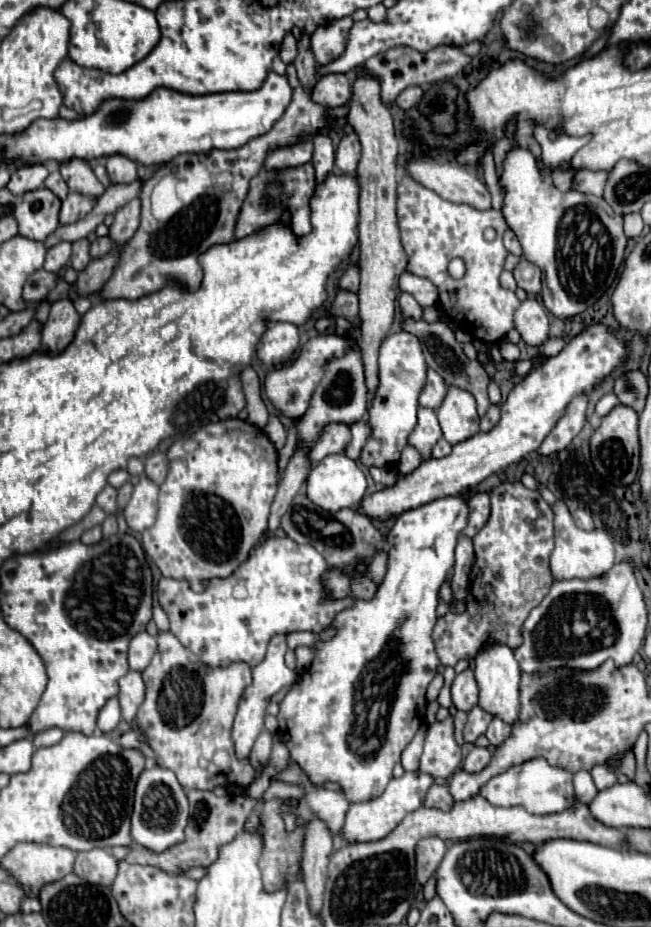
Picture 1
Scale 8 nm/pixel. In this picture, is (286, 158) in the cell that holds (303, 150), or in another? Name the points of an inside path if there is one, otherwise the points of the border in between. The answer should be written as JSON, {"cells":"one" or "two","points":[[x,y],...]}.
{"cells":"one","points":[[295,159]]}

